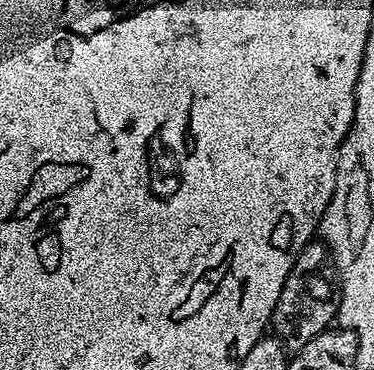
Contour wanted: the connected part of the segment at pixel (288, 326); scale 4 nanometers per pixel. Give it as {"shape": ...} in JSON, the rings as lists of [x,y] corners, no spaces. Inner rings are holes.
{"shape":[[[312,243],[306,245],[297,255],[289,275],[285,279],[285,287],[281,287],[281,295],[277,299],[277,307],[273,307],[270,328],[274,336],[283,342],[284,349],[297,351],[305,347],[317,335],[332,328],[339,312],[339,291],[337,274],[326,245]]]}

